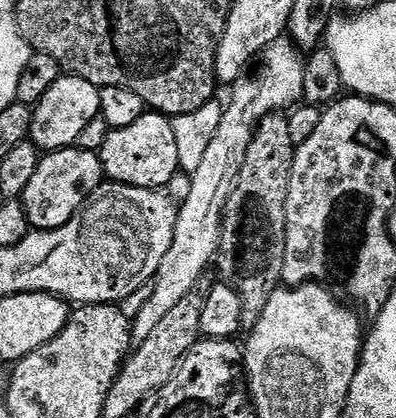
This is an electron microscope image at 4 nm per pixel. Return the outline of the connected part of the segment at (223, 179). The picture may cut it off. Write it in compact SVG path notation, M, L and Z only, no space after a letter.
M287 35L279 37L260 54L258 58L260 70L231 86L232 102L228 101L223 106L224 114L218 131L215 132L214 139L211 140L198 169L190 174L192 186L189 197L179 202L174 239L170 243L170 251L166 251L166 259L162 259L156 272L154 295L143 304L142 311L138 312L134 320L134 337L137 342L147 339L150 331L154 331L158 323L162 323L162 318L172 308L178 307L178 299L182 299L196 288L200 278L209 272L208 265L210 269L215 262L220 252L224 208L238 179L238 171L242 171L246 147L250 147L253 132L258 123L266 119L266 115L291 110L304 101L305 60L305 54L294 44L291 37Z

